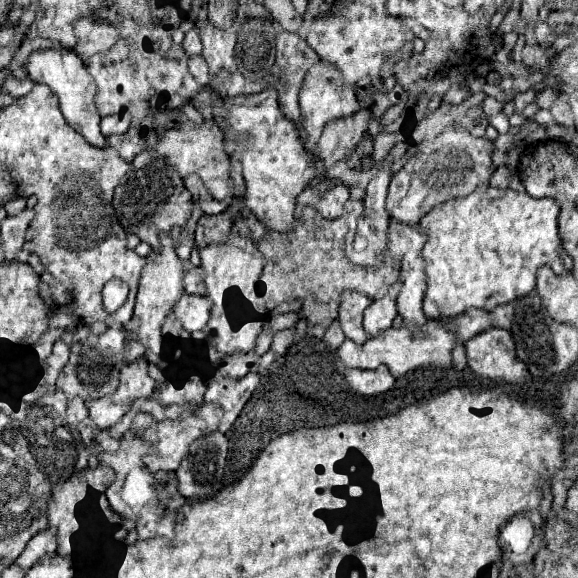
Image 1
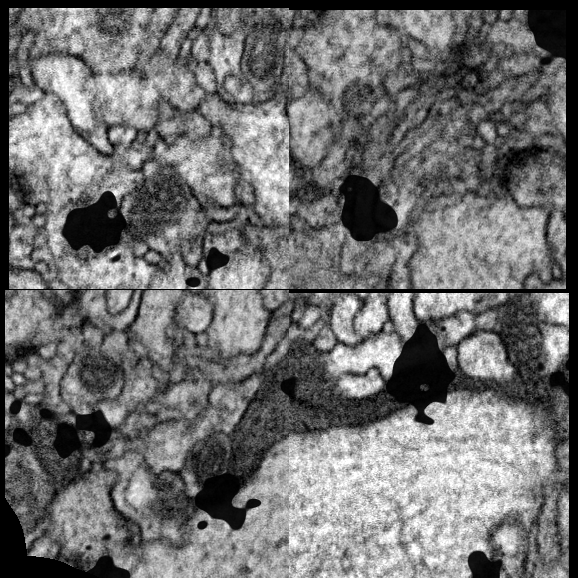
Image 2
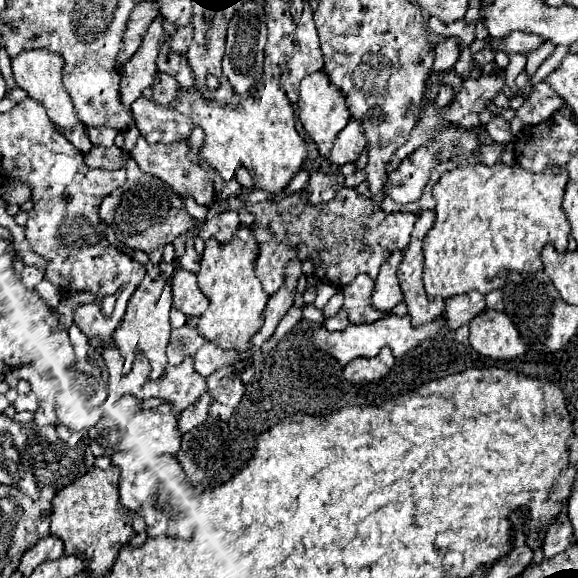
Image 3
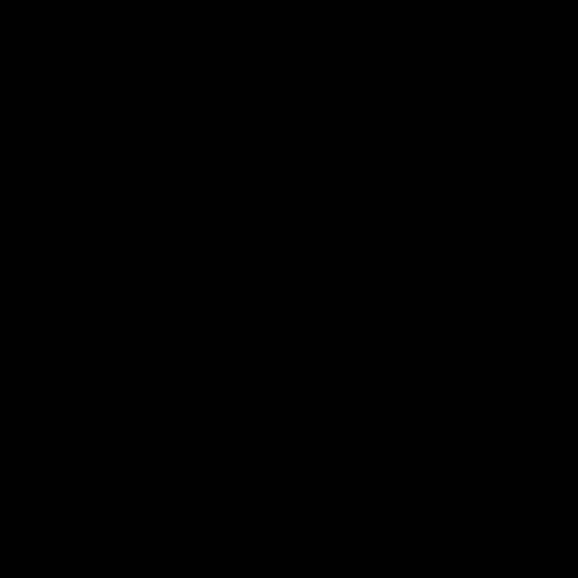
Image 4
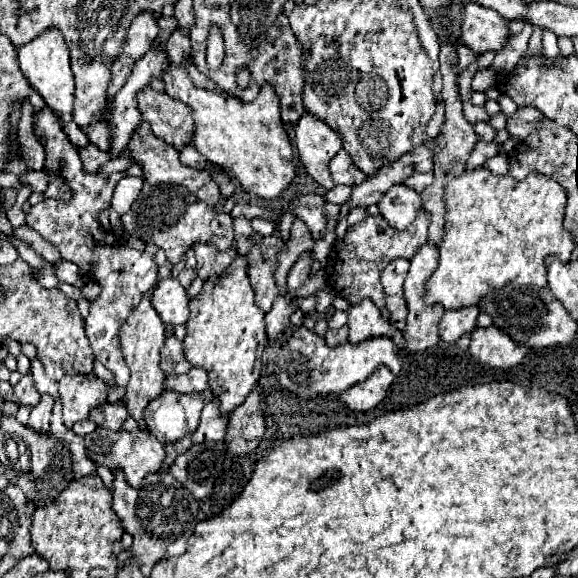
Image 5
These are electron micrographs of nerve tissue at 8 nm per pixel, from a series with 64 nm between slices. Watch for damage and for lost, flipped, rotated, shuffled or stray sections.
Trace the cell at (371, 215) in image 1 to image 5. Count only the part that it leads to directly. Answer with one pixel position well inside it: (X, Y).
(367, 75)

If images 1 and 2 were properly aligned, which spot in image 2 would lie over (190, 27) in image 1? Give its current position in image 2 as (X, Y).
(198, 35)

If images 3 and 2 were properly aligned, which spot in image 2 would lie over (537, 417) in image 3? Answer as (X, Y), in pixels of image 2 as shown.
(526, 437)

